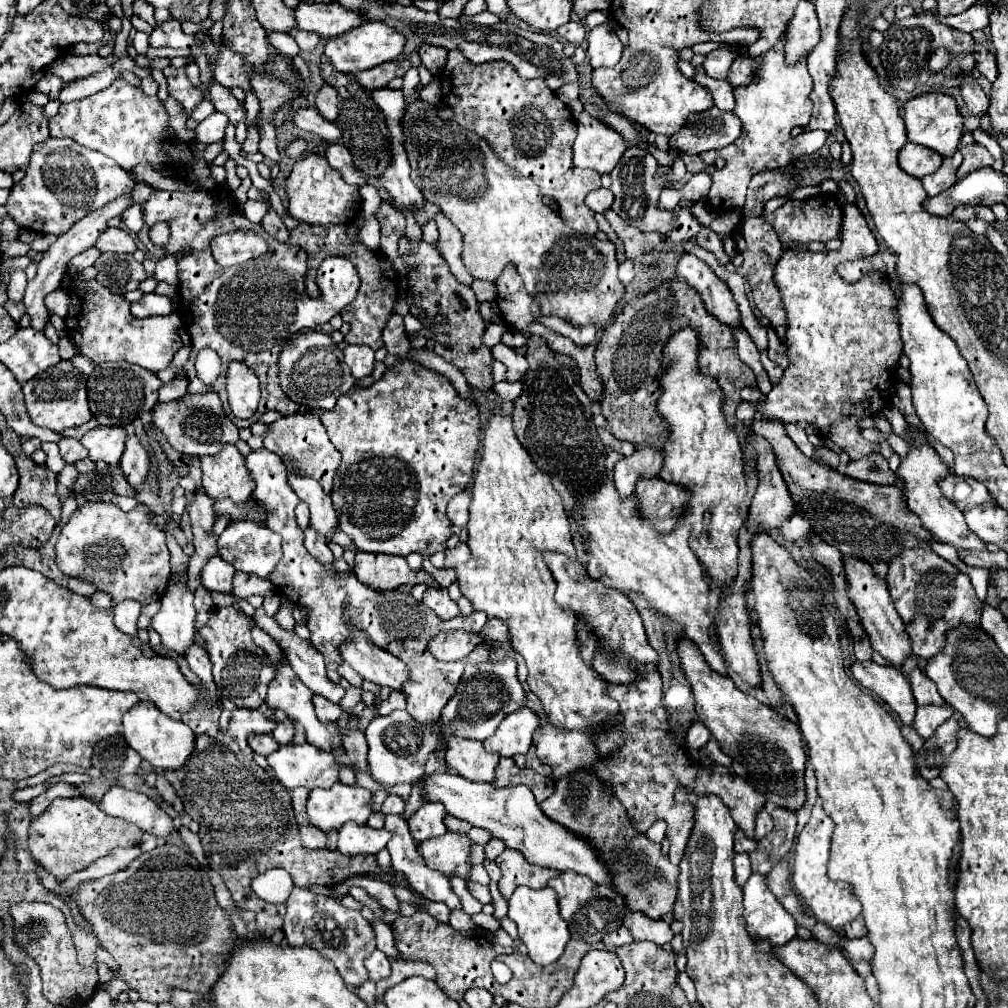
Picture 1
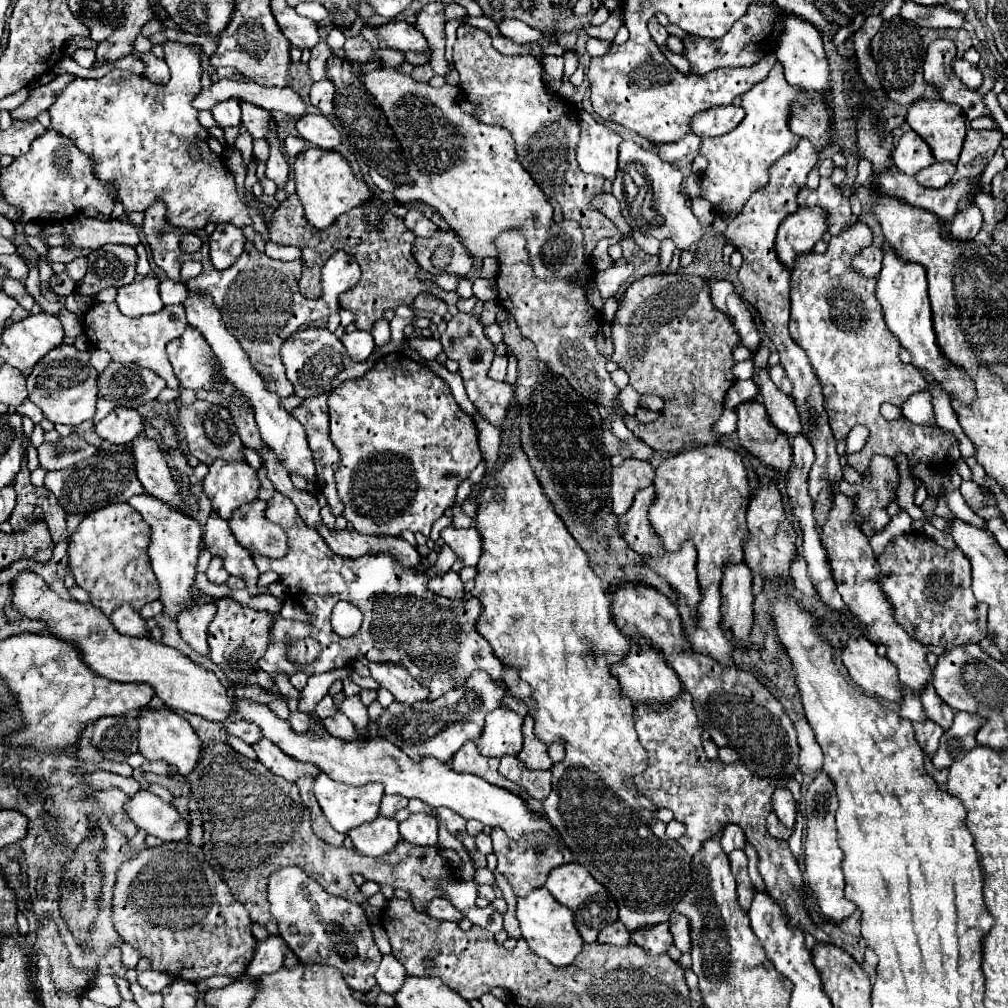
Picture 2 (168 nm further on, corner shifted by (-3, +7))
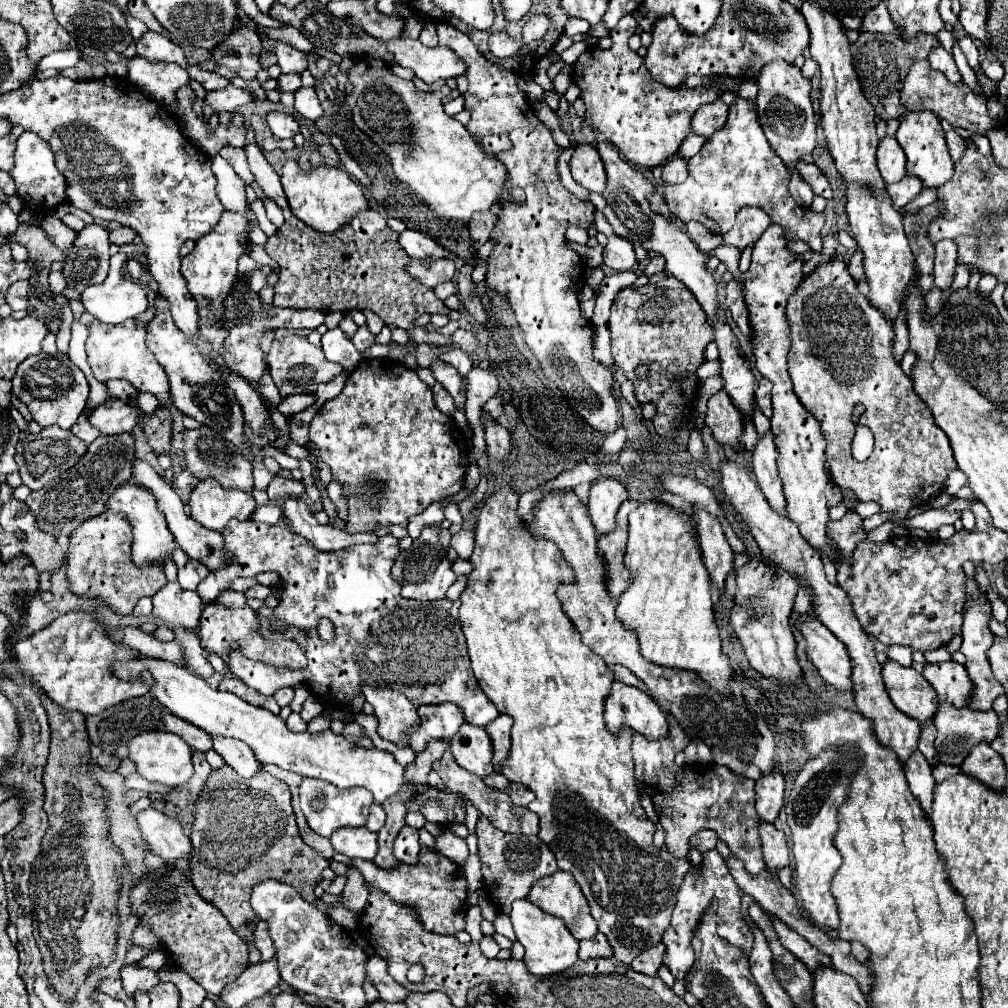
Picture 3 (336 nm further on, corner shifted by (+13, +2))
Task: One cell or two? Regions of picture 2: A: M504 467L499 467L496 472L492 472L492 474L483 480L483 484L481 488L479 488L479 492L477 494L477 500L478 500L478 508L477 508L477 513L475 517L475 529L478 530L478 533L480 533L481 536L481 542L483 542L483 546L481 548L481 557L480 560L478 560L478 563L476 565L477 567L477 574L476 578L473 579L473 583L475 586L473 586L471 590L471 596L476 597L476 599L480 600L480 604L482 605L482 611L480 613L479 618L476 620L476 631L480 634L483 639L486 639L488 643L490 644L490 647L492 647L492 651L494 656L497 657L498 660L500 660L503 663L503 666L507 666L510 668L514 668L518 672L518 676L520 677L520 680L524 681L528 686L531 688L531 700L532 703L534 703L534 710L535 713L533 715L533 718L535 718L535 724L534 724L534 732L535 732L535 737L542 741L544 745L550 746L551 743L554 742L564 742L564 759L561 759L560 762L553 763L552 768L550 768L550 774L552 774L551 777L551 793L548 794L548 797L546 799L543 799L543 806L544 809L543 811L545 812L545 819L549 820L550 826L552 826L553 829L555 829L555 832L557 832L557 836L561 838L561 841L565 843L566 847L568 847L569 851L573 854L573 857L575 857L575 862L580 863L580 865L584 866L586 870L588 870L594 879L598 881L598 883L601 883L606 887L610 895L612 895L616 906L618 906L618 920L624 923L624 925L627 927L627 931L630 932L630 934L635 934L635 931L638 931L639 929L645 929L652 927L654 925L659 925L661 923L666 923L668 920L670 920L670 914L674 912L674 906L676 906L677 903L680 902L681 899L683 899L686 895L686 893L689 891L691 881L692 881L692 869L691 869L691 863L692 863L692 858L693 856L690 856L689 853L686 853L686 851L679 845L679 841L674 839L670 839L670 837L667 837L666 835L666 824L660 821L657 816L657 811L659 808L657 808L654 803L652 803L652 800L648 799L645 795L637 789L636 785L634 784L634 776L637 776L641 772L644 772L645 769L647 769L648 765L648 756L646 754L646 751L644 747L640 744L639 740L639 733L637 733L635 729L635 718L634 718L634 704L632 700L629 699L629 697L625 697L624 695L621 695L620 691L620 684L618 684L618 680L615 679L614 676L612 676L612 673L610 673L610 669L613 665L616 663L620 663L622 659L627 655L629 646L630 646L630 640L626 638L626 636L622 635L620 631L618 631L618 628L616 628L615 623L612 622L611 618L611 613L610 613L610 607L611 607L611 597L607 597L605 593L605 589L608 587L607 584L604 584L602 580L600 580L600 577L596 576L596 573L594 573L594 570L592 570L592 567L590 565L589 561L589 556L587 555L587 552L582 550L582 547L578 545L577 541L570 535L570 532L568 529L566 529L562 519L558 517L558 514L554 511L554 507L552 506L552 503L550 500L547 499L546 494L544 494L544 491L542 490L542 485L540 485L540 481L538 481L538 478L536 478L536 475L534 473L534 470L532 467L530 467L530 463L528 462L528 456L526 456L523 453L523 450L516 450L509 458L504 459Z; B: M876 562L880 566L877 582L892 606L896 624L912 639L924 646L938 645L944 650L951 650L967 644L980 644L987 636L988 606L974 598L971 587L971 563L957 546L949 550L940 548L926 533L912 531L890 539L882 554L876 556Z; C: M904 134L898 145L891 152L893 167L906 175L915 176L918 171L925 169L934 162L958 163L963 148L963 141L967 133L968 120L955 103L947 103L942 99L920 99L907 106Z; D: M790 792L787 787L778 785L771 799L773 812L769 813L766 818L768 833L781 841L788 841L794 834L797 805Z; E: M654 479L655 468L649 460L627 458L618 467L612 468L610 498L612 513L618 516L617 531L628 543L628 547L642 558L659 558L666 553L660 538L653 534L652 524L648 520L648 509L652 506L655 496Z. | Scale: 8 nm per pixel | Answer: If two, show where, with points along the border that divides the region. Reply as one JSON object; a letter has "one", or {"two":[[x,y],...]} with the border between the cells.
{"A":"one","B":"one","C":{"two":[[906,127],[910,127],[923,140],[935,161]]},"D":{"two":[[772,812],[786,826],[792,827]]},"E":{"two":[[652,486],[648,485],[638,490],[633,496],[630,506],[618,517]]}}

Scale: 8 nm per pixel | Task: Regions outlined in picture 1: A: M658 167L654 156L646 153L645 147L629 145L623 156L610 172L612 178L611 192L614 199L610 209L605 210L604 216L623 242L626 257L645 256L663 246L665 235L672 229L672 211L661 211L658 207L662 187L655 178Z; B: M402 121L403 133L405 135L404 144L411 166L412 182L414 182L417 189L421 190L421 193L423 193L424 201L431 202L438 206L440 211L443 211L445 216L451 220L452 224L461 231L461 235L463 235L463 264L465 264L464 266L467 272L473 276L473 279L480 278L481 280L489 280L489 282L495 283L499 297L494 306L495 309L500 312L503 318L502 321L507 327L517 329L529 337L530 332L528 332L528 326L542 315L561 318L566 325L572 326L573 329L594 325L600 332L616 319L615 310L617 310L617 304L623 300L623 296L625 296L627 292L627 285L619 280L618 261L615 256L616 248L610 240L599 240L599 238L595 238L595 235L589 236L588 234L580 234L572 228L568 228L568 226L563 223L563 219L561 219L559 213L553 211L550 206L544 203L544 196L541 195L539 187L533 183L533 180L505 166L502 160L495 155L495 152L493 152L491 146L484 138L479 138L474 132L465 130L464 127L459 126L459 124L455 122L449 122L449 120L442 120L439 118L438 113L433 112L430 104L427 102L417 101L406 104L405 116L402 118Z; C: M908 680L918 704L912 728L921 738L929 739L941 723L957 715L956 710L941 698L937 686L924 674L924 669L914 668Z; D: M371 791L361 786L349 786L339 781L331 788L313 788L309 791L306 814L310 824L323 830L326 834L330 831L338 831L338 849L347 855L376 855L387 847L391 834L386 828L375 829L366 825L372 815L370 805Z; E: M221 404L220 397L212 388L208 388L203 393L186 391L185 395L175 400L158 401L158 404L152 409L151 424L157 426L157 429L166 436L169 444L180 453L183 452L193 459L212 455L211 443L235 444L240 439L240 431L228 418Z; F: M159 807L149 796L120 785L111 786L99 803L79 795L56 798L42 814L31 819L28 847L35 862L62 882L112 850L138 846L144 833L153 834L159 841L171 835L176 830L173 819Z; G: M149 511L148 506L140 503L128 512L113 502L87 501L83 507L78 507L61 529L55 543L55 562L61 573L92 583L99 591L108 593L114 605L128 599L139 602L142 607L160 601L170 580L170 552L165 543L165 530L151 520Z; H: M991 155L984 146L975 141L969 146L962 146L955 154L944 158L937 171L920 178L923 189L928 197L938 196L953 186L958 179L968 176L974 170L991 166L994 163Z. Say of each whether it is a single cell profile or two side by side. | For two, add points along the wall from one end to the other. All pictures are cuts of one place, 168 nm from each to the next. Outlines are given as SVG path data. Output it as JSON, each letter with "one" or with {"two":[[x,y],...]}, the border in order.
{"A":{"two":[[610,209],[627,223],[643,232],[656,231],[664,236]]},"B":{"two":[[494,282],[508,266],[512,266],[521,278],[524,288],[537,302],[540,314]]},"C":{"two":[[946,703],[932,704],[918,706]]},"D":{"two":[[365,825],[350,820],[346,821],[337,830]]},"E":"one","F":{"two":[[98,803],[98,807],[104,813],[120,817],[135,824],[143,833]]},"G":"one","H":{"two":[[959,148],[962,162],[956,169],[955,175],[958,178]]}}

